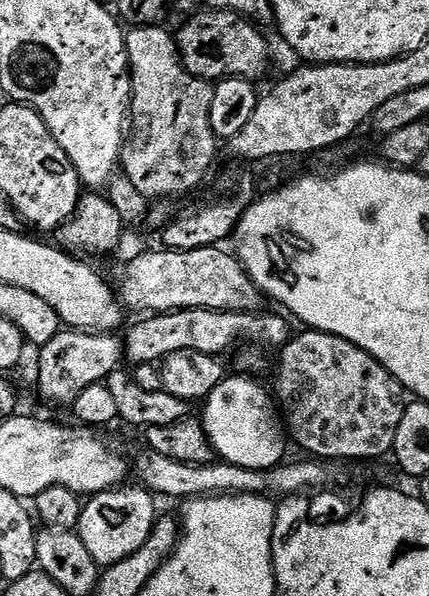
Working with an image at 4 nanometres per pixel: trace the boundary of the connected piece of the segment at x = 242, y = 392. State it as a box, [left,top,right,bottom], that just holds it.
[202,377,288,471]

